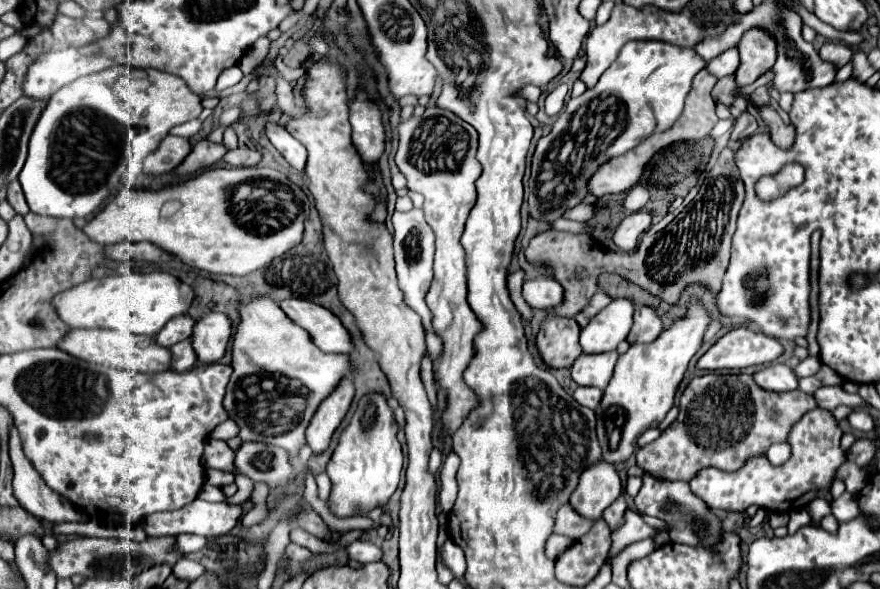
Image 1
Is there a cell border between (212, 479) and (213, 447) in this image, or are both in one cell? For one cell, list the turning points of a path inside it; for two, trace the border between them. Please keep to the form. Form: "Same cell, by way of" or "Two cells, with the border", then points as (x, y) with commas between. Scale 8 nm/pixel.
Two cells, with the border (204, 468), (218, 469), (226, 472), (235, 472)

